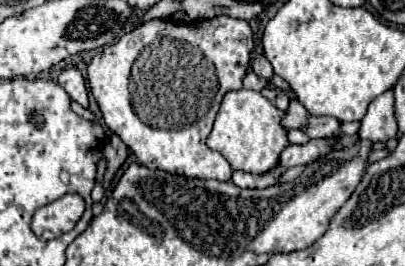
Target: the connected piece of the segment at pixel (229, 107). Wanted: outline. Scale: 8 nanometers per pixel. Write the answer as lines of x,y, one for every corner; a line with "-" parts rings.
237,90
225,94
221,108
215,118
215,126
207,138
207,146
211,150
217,150
225,156
225,160
231,164
233,170
245,170
251,174
263,174
277,166
279,154
289,144
287,142
287,130
281,128
281,116
271,100
263,98
259,92
253,90

